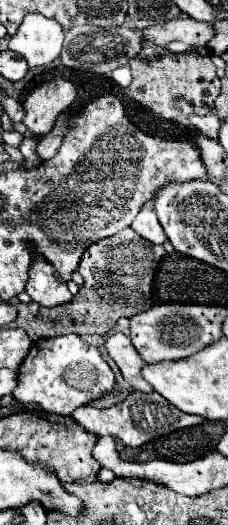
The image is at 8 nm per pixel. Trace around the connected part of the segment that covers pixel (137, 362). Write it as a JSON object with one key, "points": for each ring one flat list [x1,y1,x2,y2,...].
{"points":[[123,333,109,335,109,341,105,341,105,349,109,357,119,365,125,381,141,393,153,393,153,387,141,377,141,369,147,365,141,355,133,349,133,343]]}

